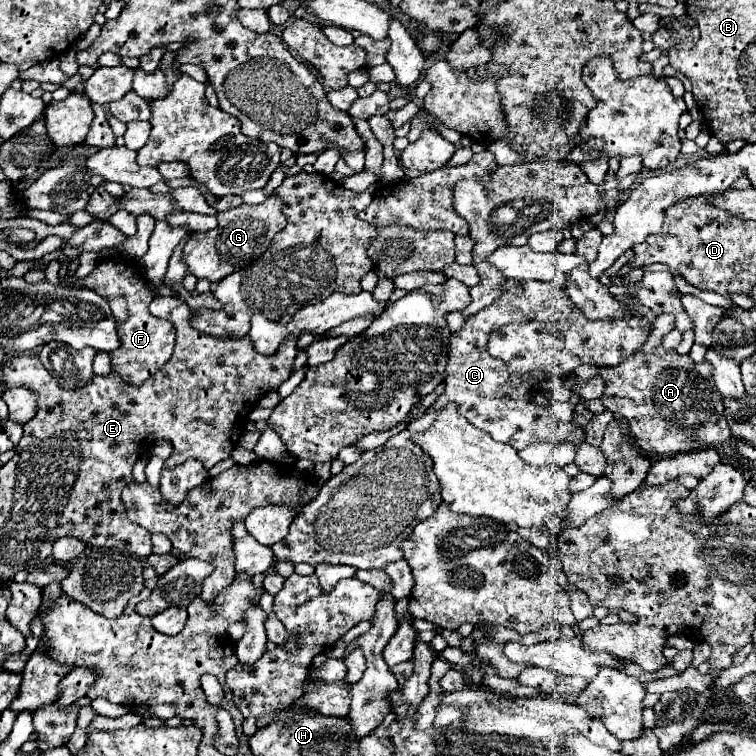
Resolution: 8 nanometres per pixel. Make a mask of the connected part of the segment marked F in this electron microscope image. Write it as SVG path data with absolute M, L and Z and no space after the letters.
M104 258L96 264L96 268L86 278L74 278L74 280L60 278L60 284L70 286L70 288L78 286L78 288L94 290L96 294L100 294L106 300L124 296L128 316L122 324L118 324L120 346L114 352L110 352L110 366L126 384L134 384L134 386L142 384L142 380L146 380L148 376L158 372L170 360L172 348L176 344L174 326L168 320L160 320L150 314L148 306L150 306L154 294L150 292L148 280L132 264L126 264L124 258Z

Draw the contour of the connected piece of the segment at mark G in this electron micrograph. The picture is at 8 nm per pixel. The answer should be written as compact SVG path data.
M270 194L264 204L242 204L238 208L218 212L216 218L218 226L214 230L192 234L192 238L184 246L184 262L188 266L188 272L196 278L206 278L212 284L218 284L228 274L250 266L268 248L274 234L286 226L280 200L274 194Z

